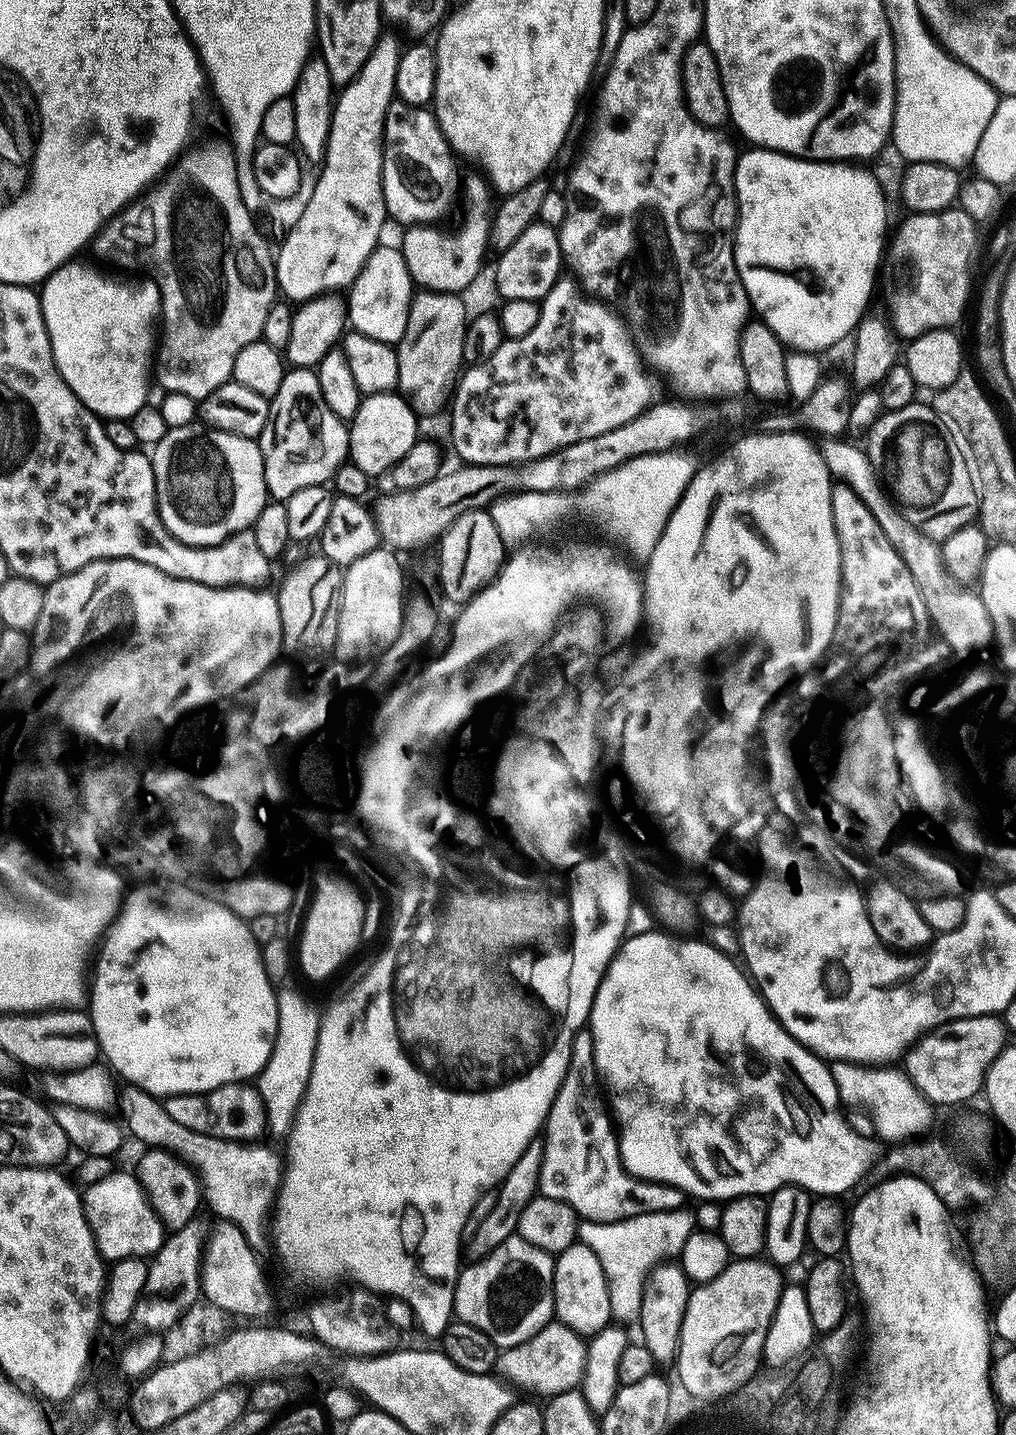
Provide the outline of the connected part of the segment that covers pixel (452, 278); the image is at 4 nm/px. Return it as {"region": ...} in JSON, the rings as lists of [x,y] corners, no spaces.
{"region":[[[483,175],[463,177],[464,217],[453,232],[435,228],[432,222],[416,222],[405,227],[404,241],[398,244],[400,253],[406,258],[406,266],[412,275],[413,285],[432,292],[454,292],[460,294],[470,285],[474,276],[486,263],[484,251],[489,251],[488,234],[492,231],[494,215],[493,189]]]}

